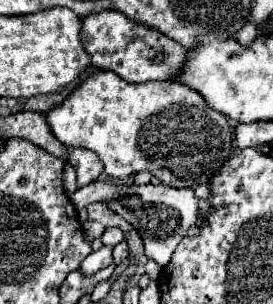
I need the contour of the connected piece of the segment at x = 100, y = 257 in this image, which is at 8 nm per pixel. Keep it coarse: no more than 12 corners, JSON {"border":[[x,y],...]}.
{"border":[[101,247],[83,259],[79,271],[93,275],[111,265],[111,247]]}

